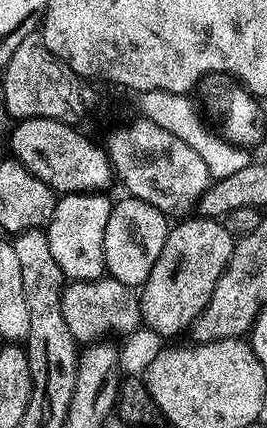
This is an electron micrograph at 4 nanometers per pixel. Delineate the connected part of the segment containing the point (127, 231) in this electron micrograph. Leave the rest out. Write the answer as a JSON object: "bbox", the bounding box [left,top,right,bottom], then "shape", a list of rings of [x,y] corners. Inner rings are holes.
{"bbox":[104,194,172,290],"shape":[[[129,194],[113,205],[108,214],[108,226],[104,226],[104,258],[109,279],[119,280],[127,288],[134,290],[146,283],[148,274],[152,274],[152,266],[156,266],[156,258],[160,258],[160,250],[164,250],[164,242],[172,227],[167,213],[156,206],[148,206],[140,198]]]}

